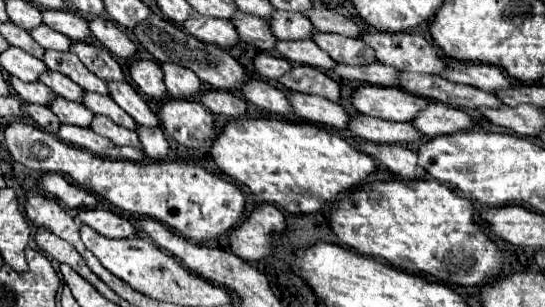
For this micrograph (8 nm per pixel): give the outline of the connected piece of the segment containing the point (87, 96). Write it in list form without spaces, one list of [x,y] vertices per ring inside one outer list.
[[[83,91],[83,99],[81,103],[93,111],[93,113],[99,113],[99,115],[105,115],[109,119],[113,119],[117,125],[121,127],[127,127],[131,131],[135,131],[137,123],[131,119],[131,115],[127,115],[121,107],[117,107],[115,101],[111,101],[109,95],[99,95],[99,93],[89,93],[89,91]]]

